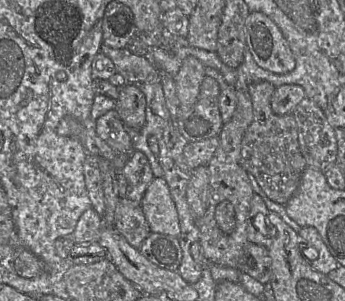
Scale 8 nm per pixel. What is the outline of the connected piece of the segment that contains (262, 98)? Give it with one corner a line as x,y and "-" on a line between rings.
267,81
253,82
248,86
253,120
242,139
241,165
254,176
269,199
285,205
297,190
307,164
300,152
294,117
292,114
277,115
272,111
271,97
275,89

